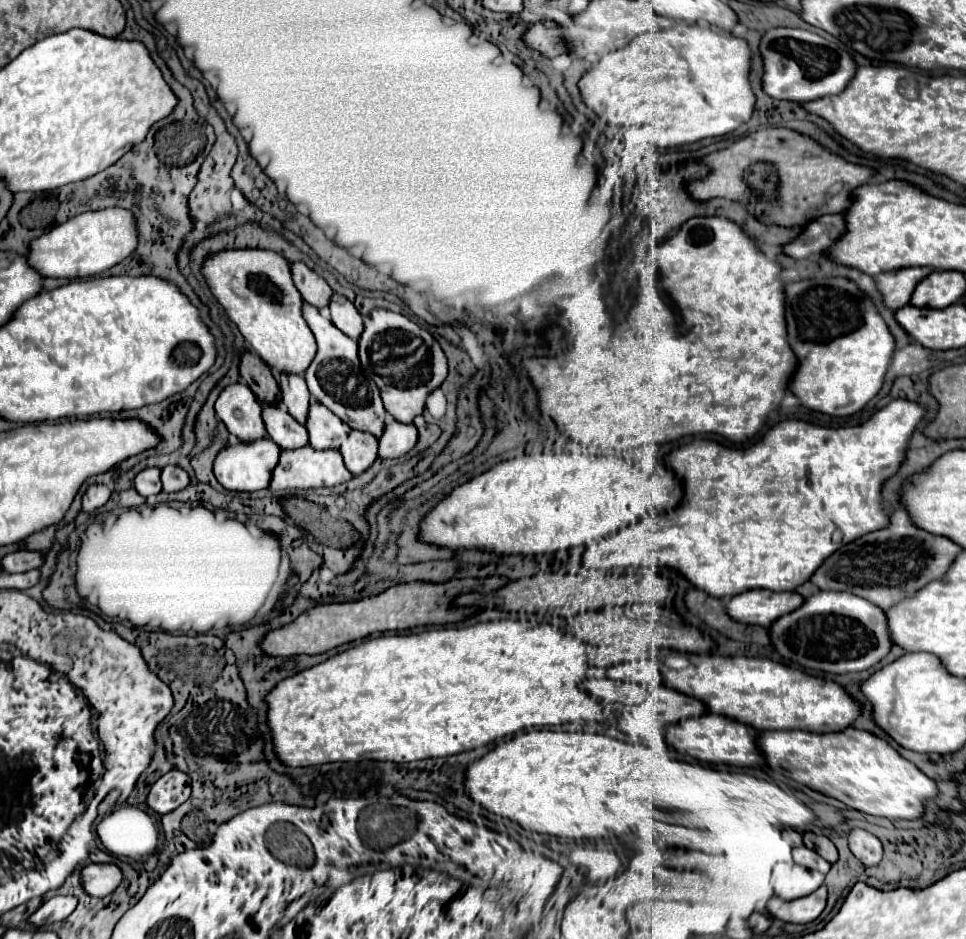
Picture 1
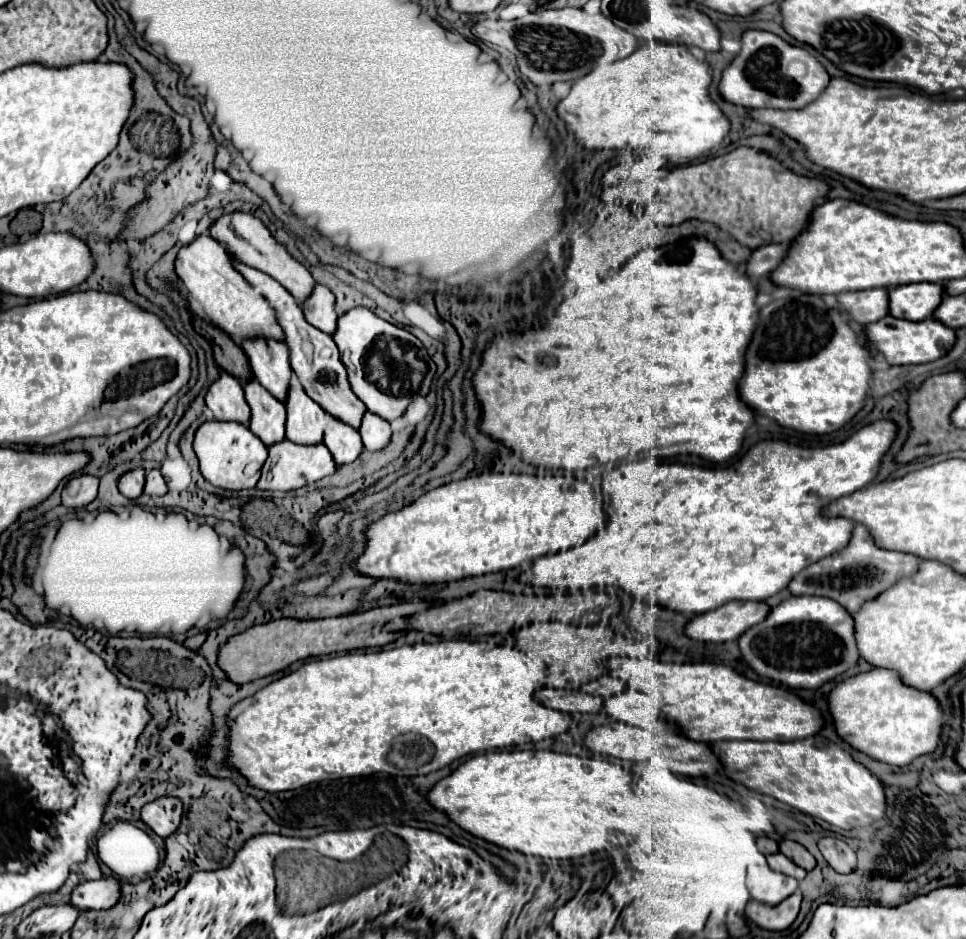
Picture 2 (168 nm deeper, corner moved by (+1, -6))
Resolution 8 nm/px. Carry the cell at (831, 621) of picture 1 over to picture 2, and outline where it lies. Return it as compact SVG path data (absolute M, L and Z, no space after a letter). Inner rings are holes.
M792 596L774 606L770 616L744 632L738 644L754 672L790 688L820 688L860 662L852 614L834 600L818 596Z

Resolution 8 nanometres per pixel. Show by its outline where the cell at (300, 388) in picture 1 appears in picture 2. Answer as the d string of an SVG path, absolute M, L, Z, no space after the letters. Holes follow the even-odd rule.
M246 340L242 342L250 366L254 368L254 378L280 402L286 402L292 368L288 358L288 348L272 340Z

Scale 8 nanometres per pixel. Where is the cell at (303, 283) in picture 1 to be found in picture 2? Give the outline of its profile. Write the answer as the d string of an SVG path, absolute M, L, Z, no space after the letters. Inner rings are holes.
M242 212L226 214L216 224L212 224L210 234L218 242L222 242L234 256L238 256L240 262L244 262L244 264L248 264L252 268L258 268L258 270L270 274L274 280L278 280L294 296L294 300L298 300L298 304L302 304L302 300L306 300L306 296L310 296L310 292L314 290L316 280L310 276L310 272L298 260L294 260L286 252L286 248L282 248L270 236L268 228L258 218L254 218L252 214L242 214Z

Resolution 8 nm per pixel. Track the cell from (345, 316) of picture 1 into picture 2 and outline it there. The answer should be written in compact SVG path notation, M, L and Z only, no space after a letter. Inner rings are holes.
M316 286L312 296L302 306L306 320L320 328L326 334L334 334L334 328L338 328L338 314L334 308L334 294L326 286Z

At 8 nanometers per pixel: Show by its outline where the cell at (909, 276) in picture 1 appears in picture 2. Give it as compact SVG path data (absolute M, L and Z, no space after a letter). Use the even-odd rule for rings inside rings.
M870 288L862 292L842 292L836 296L836 302L842 310L848 310L852 318L860 324L872 324L888 316L890 310L890 290Z

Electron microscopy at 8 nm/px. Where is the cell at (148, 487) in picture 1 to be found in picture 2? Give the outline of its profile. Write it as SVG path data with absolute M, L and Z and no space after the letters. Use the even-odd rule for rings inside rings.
M138 468L138 470L130 470L126 472L122 478L120 478L120 492L134 500L138 496L144 494L144 484L146 484L146 470L144 468Z

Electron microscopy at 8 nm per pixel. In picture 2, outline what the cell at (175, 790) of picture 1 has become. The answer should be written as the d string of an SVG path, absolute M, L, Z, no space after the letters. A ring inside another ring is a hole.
M162 796L148 802L142 808L142 820L162 838L176 832L182 820L182 800L172 796Z

